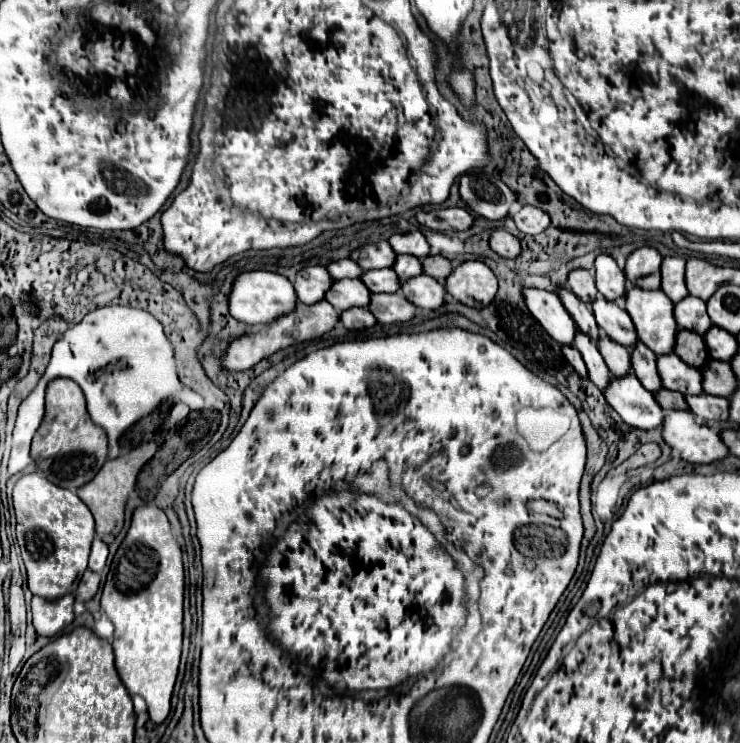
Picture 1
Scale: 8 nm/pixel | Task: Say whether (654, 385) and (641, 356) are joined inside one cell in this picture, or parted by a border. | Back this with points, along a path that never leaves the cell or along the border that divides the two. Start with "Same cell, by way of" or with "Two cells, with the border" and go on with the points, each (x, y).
Same cell, by way of (646, 370)

